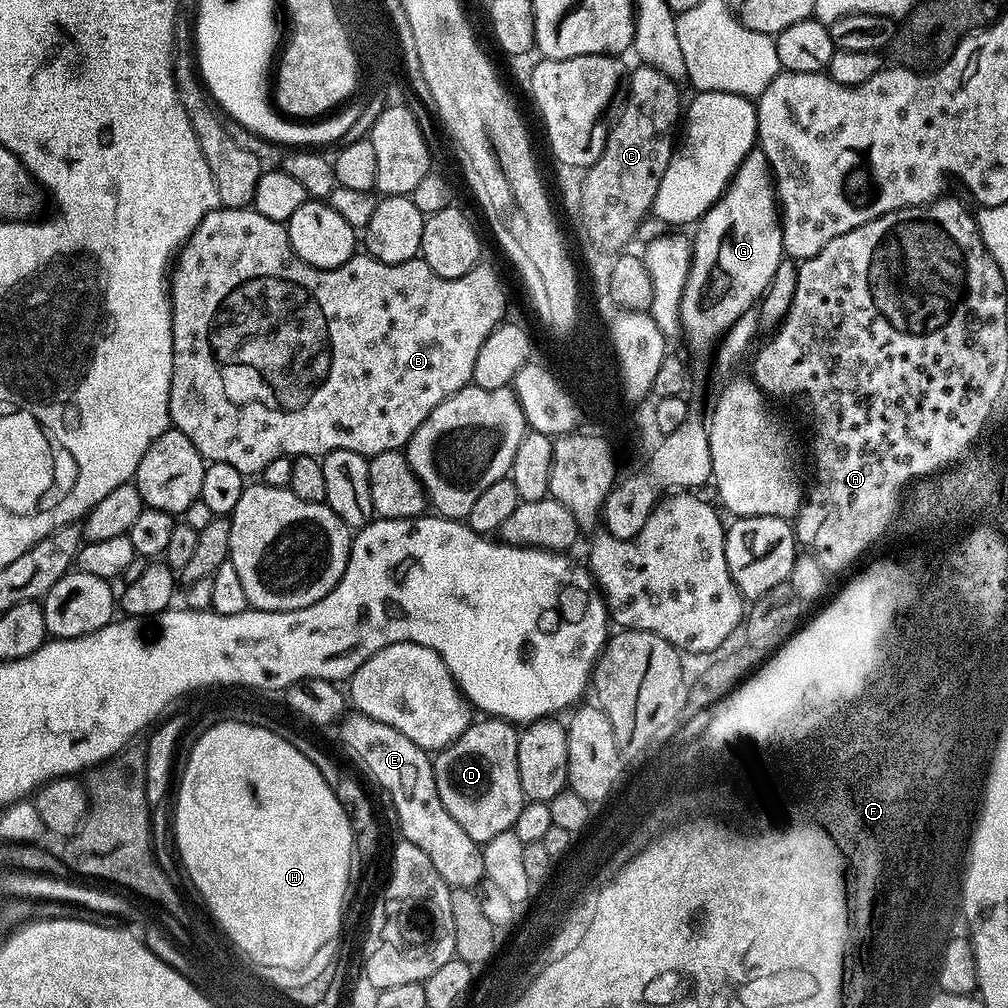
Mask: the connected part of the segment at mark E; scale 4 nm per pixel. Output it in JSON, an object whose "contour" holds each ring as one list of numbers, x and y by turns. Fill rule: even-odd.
{"contour":[[345,715,339,721,339,728,341,742,356,755,357,762,364,764,365,770,388,791,396,807,396,816,400,819,399,835,418,846,418,850,430,858,434,870,438,870,449,888,475,889,485,879,482,851,470,838,470,834,466,834,466,830,462,830,462,826,450,818,450,810,442,806,429,753,410,742,406,734,398,734,394,726,386,726,369,716]]}

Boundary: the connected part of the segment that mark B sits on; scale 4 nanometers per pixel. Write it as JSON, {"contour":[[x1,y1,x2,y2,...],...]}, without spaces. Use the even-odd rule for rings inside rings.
{"contour":[[217,206,198,222,194,234,175,253,170,268,170,295,172,298,172,341,174,366,170,378,170,424,182,430,200,455,208,462,226,462,246,478,263,473,270,462,279,456,324,457,334,450,354,450,366,457,403,449,408,440,430,418,442,401,472,383,474,361,482,342,505,319,504,288,492,268,471,268,462,278,442,278,430,270,423,258,387,264,367,254,351,256,337,268,310,266,292,248,287,227,281,221,265,218,255,208,226,208]]}

